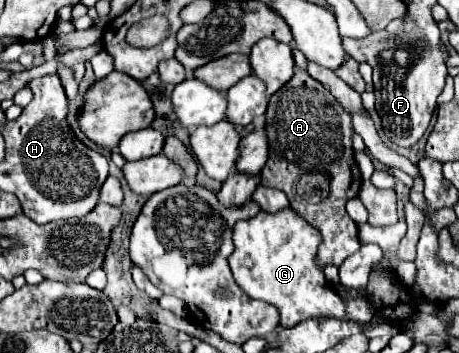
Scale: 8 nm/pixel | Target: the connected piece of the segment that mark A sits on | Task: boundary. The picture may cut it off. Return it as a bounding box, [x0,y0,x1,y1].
[259,67,361,267]

